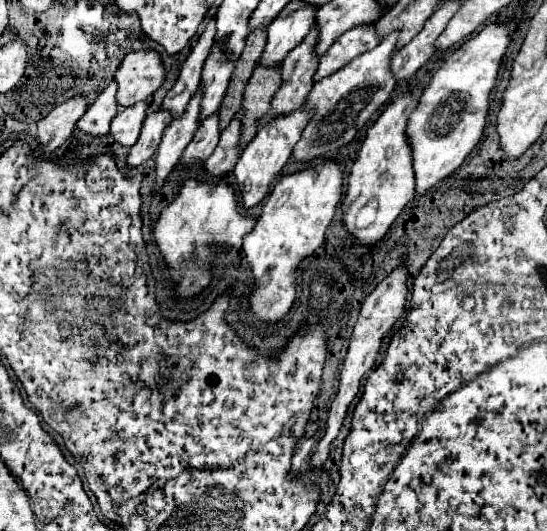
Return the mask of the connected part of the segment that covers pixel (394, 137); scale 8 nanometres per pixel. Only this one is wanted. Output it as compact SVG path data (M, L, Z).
M405 93L395 97L385 109L383 113L373 121L373 125L367 129L367 137L361 145L361 151L351 167L351 175L349 175L349 183L347 183L347 193L343 199L343 221L345 227L349 229L349 233L353 233L363 245L373 245L377 243L391 227L391 223L397 219L397 215L403 211L403 207L415 197L415 171L413 171L413 149L411 143L407 139L407 123L409 123L409 115L415 111L419 103L419 93Z

